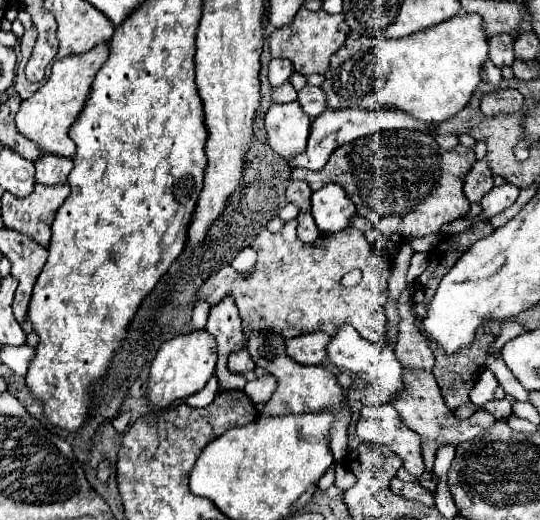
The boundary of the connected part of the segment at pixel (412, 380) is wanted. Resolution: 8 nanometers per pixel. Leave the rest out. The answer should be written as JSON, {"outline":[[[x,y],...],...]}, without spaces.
{"outline":[[[404,371],[402,379],[404,379],[404,393],[392,405],[400,413],[402,423],[422,437],[422,457],[424,457],[426,471],[432,471],[436,451],[442,445],[454,445],[456,447],[462,441],[470,441],[470,439],[478,437],[482,431],[486,431],[490,425],[496,423],[496,417],[484,409],[474,411],[474,415],[468,419],[456,417],[454,411],[446,407],[442,393],[440,393],[440,387],[438,387],[434,375],[428,371]]]}

